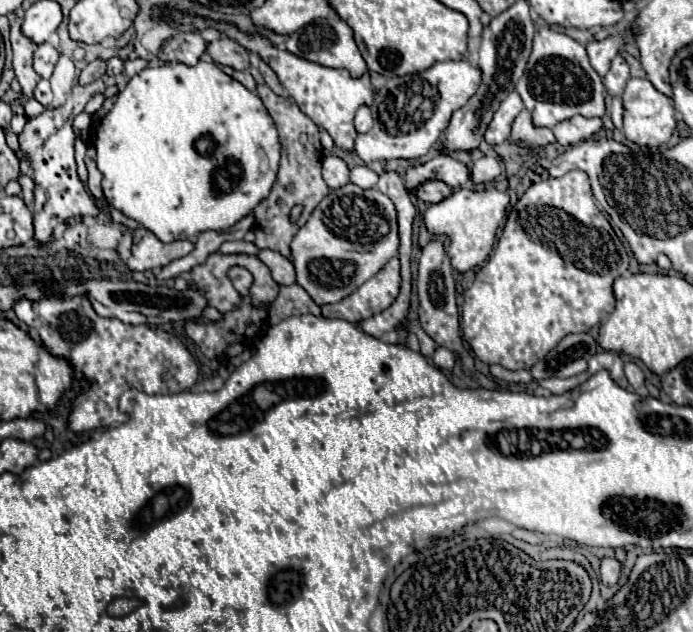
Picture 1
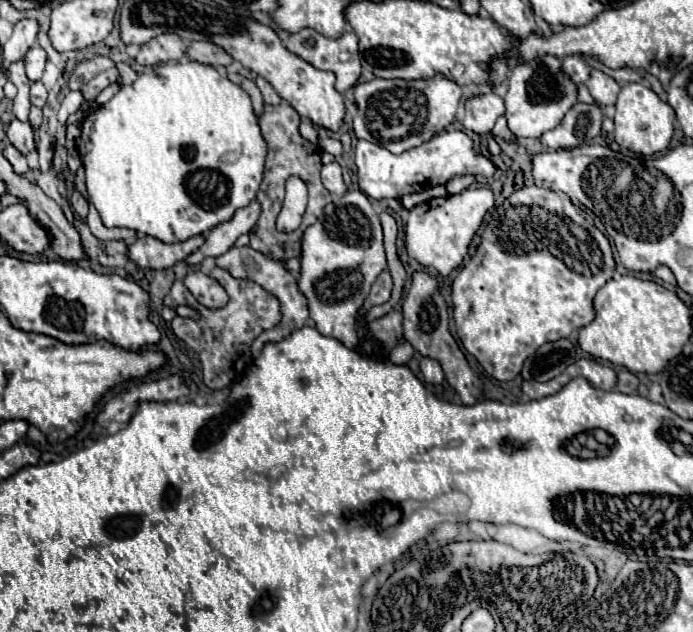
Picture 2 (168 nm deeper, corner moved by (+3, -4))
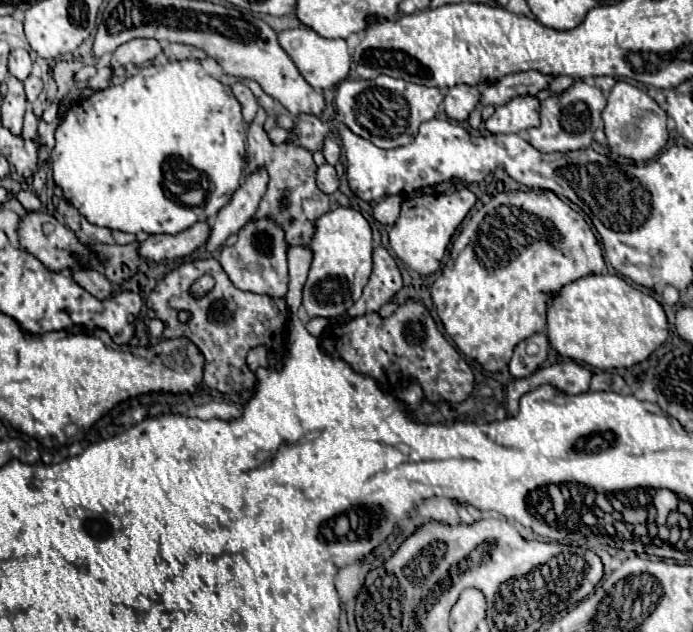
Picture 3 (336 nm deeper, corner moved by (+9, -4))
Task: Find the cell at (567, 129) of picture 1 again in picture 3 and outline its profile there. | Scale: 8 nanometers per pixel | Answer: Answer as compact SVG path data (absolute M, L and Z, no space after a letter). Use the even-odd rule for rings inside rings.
M575 81L567 91L541 101L541 125L527 129L529 143L541 153L567 153L589 147L595 129L601 125L601 113L605 109L605 103L607 101L597 87L591 87L585 81Z

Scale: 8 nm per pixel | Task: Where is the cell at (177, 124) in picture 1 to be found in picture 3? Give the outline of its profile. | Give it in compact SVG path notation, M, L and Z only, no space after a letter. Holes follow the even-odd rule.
M183 59L175 63L165 63L165 65L149 65L143 67L135 77L129 77L121 85L111 85L103 91L97 91L95 95L87 99L77 99L71 103L71 107L65 111L65 115L59 121L59 127L55 129L55 147L51 151L49 161L53 161L53 181L57 187L63 191L63 199L73 203L73 207L93 225L107 227L107 229L117 229L125 233L169 233L175 235L179 231L189 229L197 221L205 221L211 215L215 215L225 203L229 203L233 191L237 191L239 181L243 177L243 155L245 155L245 123L241 115L241 105L235 99L233 91L229 85L219 83L211 75L207 75L197 59ZM195 191L197 201L191 205L187 195Z

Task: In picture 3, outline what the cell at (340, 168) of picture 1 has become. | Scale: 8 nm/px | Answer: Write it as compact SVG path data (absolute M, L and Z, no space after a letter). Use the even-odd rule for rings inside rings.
M325 163L325 165L321 165L317 169L317 187L327 195L331 195L331 193L335 193L339 189L339 177L337 177L333 165Z

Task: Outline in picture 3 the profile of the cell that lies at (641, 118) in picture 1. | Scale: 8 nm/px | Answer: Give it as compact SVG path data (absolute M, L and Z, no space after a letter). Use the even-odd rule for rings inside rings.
M625 81L615 83L611 89L607 107L603 109L603 121L609 149L621 157L633 161L651 161L667 143L667 113L645 91Z

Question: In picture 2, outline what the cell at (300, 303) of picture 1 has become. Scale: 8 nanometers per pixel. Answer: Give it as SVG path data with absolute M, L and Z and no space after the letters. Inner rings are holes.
M233 247L233 249L227 251L225 255L217 257L215 261L217 261L217 267L227 269L233 277L237 277L237 279L251 279L251 281L259 283L265 291L269 291L271 295L275 295L275 297L279 299L279 303L281 303L281 315L283 315L283 319L281 319L273 329L263 331L263 333L255 339L255 343L251 345L253 357L259 357L259 353L261 353L261 349L263 349L263 345L265 345L267 341L279 341L279 339L287 337L291 331L305 327L305 323L307 323L307 319L309 319L307 299L305 299L305 295L299 291L299 287L297 287L297 283L295 283L295 277L283 267L283 263L275 263L273 259L267 259L267 255L259 255L259 251L255 251L255 249L251 249L251 247L241 247L241 249Z

